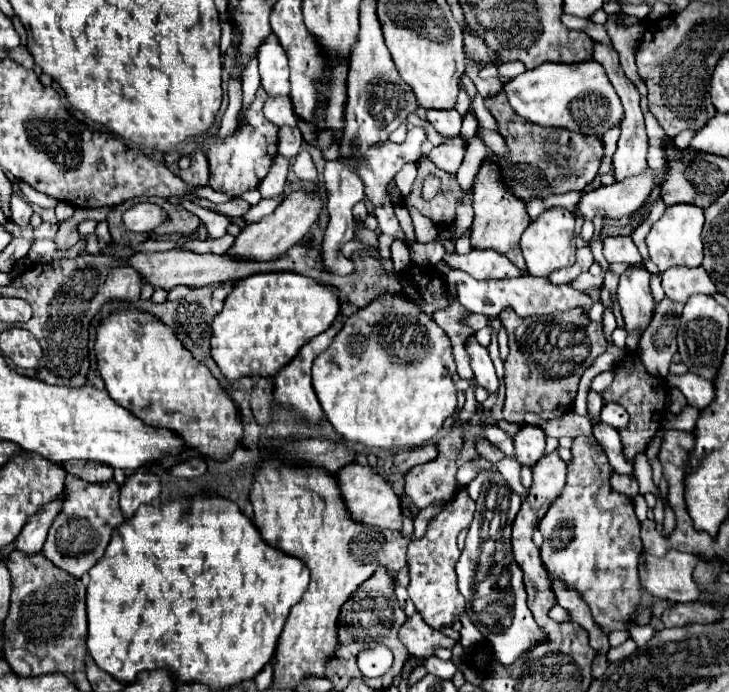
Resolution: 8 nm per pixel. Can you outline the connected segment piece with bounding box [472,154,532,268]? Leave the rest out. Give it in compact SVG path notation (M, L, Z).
M488 154L476 174L474 180L474 224L472 224L472 248L478 250L495 250L512 260L518 268L526 268L520 249L520 236L532 222L526 204L516 196L510 196L510 188L502 184L502 176L498 176L498 158Z

